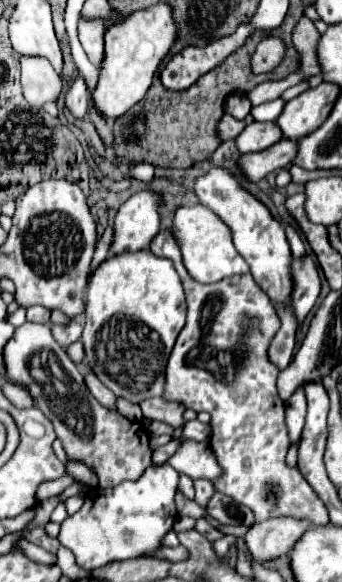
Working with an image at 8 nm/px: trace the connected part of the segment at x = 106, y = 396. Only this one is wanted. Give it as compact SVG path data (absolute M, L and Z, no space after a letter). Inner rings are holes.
M82 362L80 368L88 372L84 380L86 380L86 386L88 386L88 390L92 392L92 396L94 396L102 406L106 406L106 408L110 408L110 410L116 410L116 396L88 370L88 364L86 364L86 362Z

